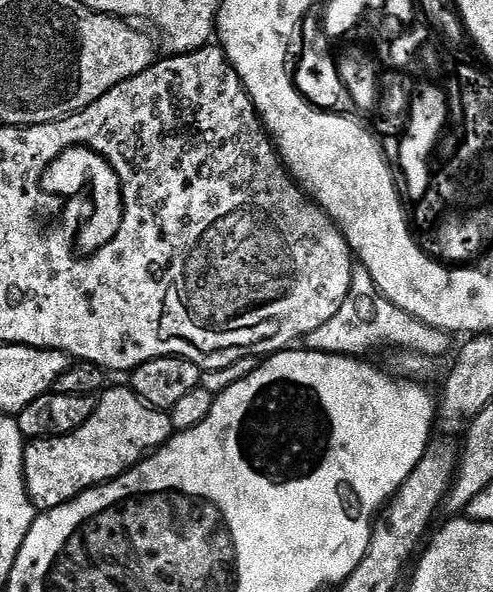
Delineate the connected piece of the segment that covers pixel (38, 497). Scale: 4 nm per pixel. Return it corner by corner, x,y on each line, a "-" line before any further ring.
130,387
111,389
95,402
93,415
77,431
64,437
40,437
23,450
27,494
36,510
56,509
85,490
104,485
138,465
144,457
166,445
173,436
170,416
146,405

